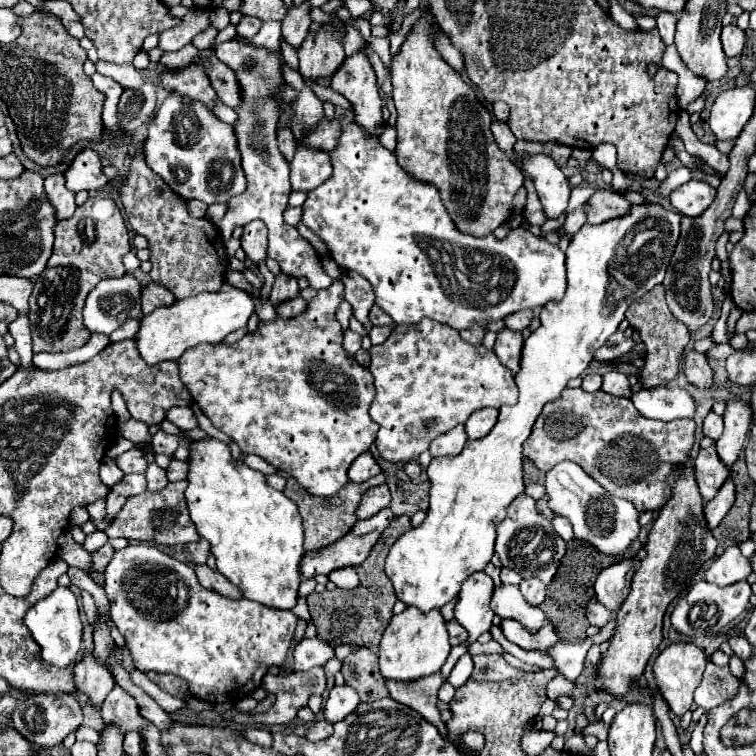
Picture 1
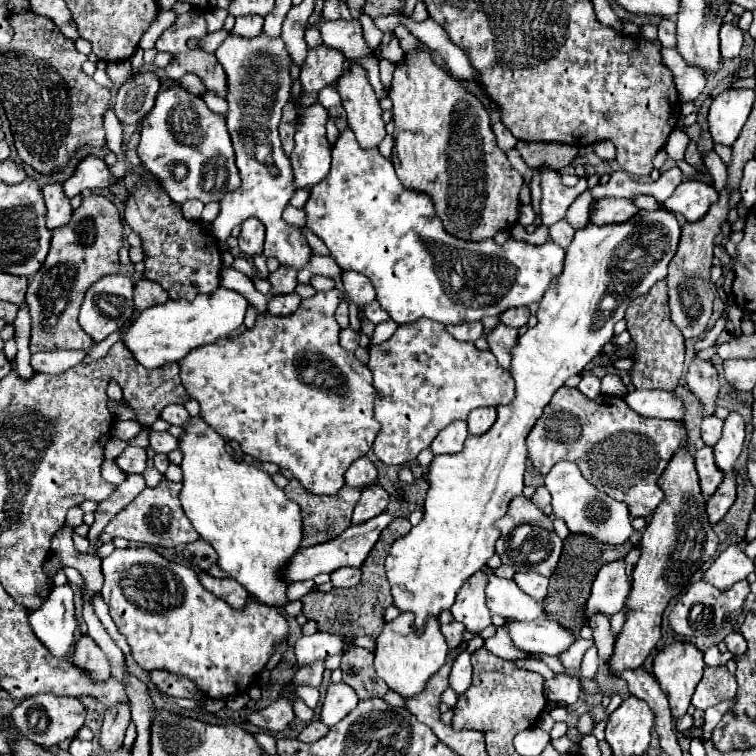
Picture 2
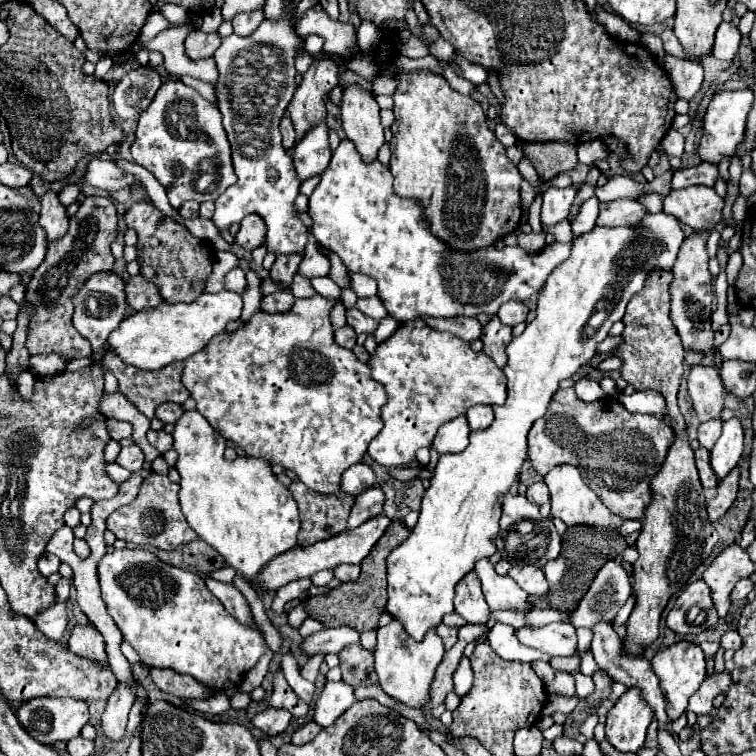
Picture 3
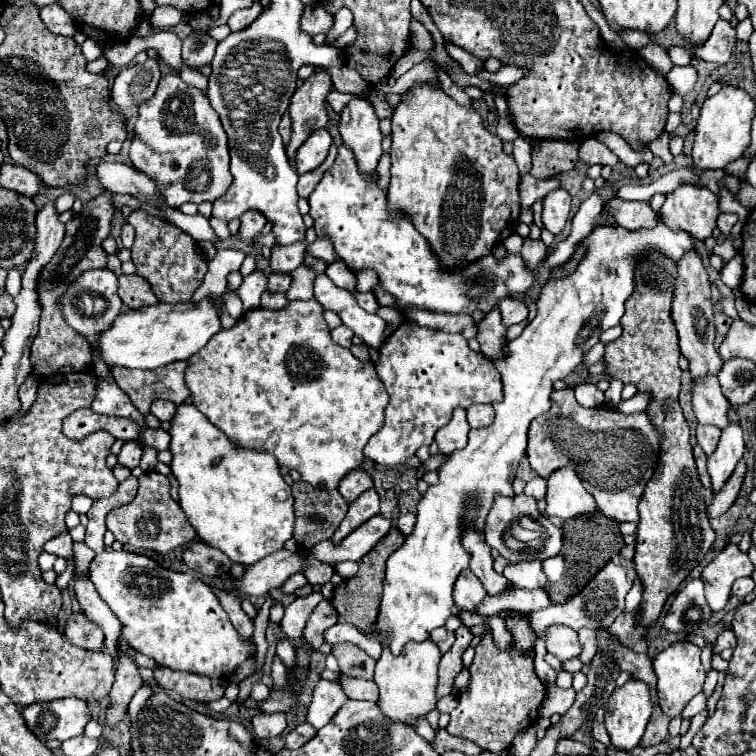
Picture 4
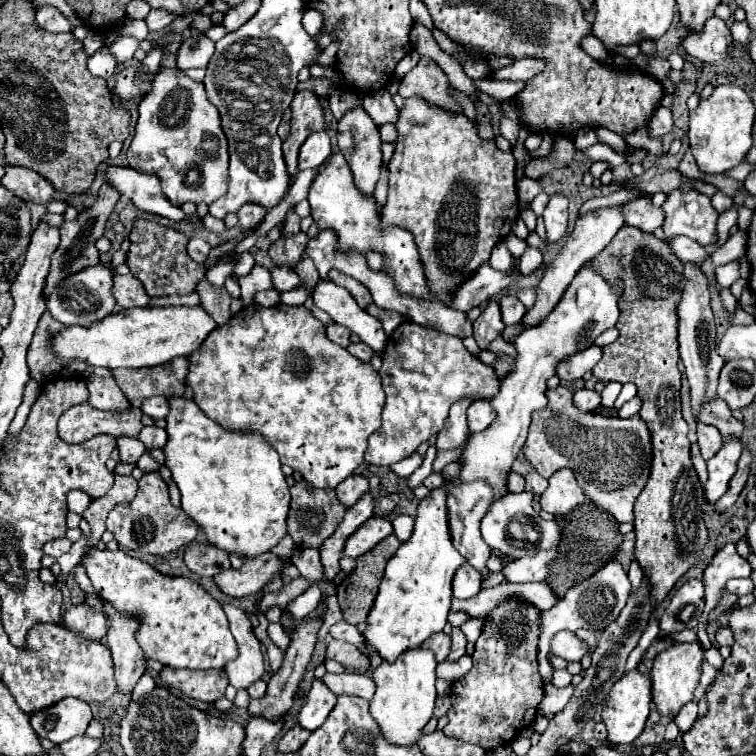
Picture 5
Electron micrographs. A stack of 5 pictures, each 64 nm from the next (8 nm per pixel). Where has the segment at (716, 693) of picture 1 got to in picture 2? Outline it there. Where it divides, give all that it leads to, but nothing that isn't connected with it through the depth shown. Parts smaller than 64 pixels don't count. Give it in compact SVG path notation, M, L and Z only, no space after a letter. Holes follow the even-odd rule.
M726 666L720 668L706 668L704 676L692 696L692 706L706 710L718 702L730 700L736 696L736 678L728 672Z

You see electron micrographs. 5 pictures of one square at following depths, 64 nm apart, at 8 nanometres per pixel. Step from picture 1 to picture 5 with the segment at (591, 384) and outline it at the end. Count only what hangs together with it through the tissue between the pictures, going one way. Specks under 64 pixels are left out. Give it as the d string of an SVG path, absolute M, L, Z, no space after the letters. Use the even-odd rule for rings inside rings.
M588 388L576 390L574 392L574 404L576 404L576 408L580 408L584 412L594 412L600 408L600 392L588 390Z

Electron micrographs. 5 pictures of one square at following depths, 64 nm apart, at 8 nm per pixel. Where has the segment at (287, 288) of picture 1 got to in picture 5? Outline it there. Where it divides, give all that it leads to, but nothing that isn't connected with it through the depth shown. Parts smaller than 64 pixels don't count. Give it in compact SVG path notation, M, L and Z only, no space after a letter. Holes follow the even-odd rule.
M300 232L300 236L290 236L288 240L276 240L270 250L268 250L268 256L272 258L272 262L276 266L288 266L288 268L294 268L300 260L302 260L302 254L306 250L306 244L308 244L308 238L304 232Z

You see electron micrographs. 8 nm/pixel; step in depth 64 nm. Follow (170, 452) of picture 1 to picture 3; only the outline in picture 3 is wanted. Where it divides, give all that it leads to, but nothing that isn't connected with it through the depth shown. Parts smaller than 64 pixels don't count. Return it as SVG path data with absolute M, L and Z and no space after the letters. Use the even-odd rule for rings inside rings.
M148 430L148 442L150 442L150 444L152 444L160 454L168 452L168 450L172 448L172 444L174 444L172 436L170 436L170 434L166 434L164 430L158 430L158 432Z

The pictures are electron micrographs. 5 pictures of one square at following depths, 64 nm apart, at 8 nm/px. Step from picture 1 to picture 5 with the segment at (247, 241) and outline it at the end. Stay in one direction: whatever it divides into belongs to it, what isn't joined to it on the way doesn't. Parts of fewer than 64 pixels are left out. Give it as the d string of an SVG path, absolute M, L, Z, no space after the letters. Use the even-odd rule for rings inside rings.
M246 204L244 208L240 208L238 212L238 220L240 220L240 226L242 226L242 232L254 232L262 220L264 220L266 212L264 208L256 208L256 204Z

